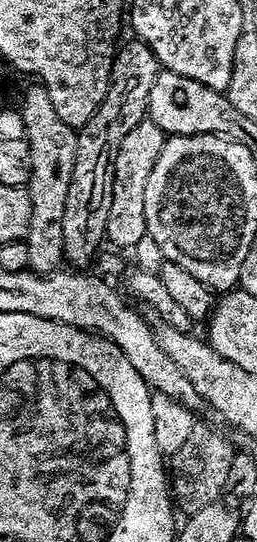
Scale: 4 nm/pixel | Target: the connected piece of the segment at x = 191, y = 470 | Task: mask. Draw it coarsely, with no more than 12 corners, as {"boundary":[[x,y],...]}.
{"boundary":[[194,422],[169,459],[174,504],[192,513],[224,494],[234,452]]}

